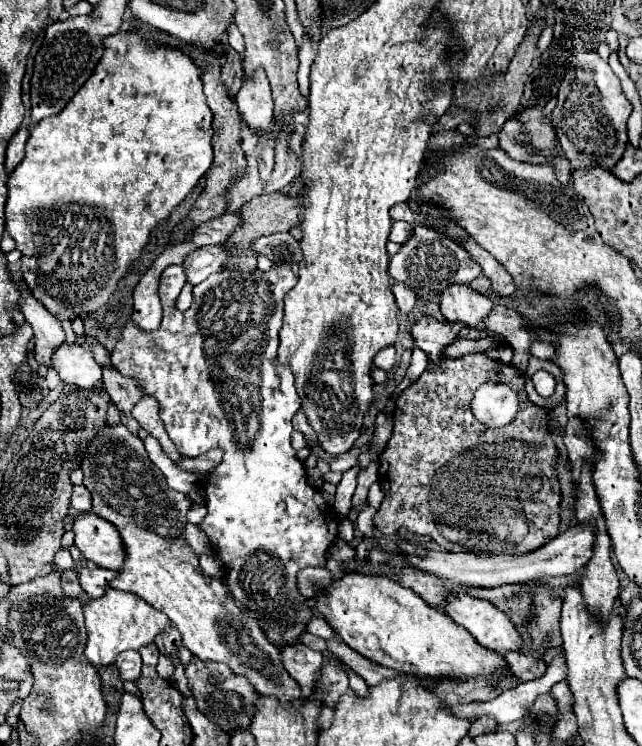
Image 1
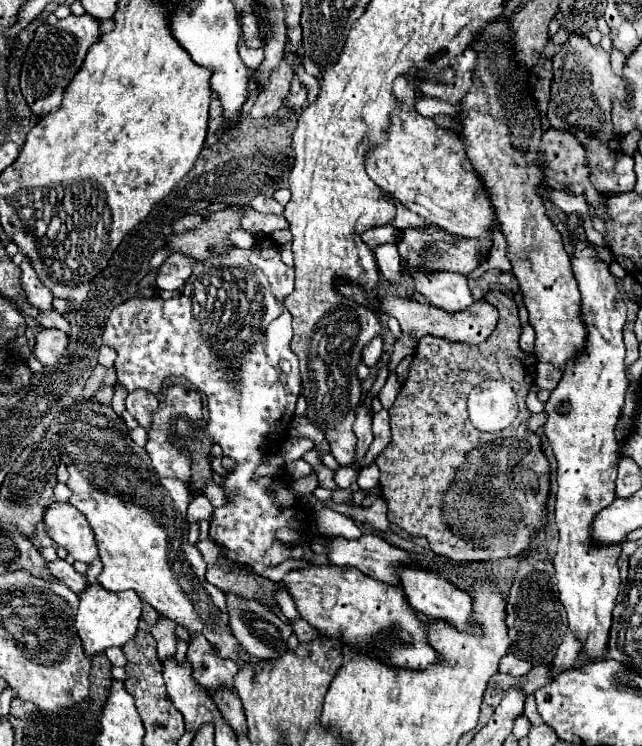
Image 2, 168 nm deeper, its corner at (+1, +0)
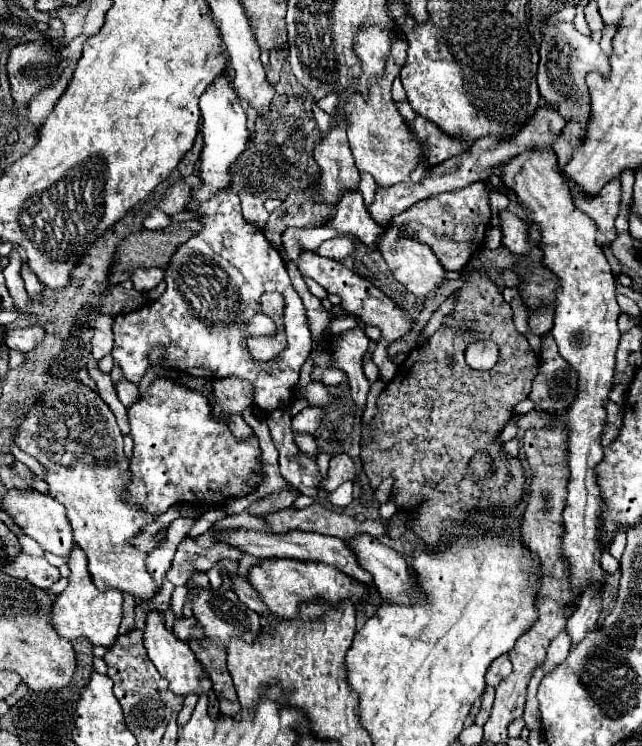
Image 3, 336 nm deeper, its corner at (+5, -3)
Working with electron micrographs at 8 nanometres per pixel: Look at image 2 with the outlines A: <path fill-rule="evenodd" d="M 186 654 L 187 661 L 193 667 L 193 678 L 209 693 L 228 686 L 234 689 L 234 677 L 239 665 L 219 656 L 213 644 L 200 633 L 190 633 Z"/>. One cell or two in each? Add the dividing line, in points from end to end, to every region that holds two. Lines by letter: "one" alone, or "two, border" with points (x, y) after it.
A: one

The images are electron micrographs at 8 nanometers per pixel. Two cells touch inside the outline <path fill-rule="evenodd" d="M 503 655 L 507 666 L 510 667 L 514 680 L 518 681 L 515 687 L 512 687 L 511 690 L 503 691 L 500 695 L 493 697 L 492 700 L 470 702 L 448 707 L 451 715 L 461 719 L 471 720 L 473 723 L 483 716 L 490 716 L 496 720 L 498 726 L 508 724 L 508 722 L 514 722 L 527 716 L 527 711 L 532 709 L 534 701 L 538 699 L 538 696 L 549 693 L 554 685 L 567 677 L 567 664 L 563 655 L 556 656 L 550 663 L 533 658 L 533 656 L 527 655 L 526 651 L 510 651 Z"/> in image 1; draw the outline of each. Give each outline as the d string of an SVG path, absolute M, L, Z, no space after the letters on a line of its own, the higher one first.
M510 651L503 655L514 680L518 682L534 681L546 675L547 663L527 655L526 651Z
M558 655L552 662L547 663L546 675L542 678L537 678L534 681L528 682L516 682L515 687L511 690L505 690L500 695L496 695L492 700L487 700L483 702L470 702L467 704L458 704L452 707L448 707L448 711L451 715L457 716L461 719L471 720L475 722L483 716L490 716L496 720L499 725L508 724L508 722L514 722L522 717L527 716L527 711L532 709L534 701L538 699L538 696L542 694L547 694L554 685L561 682L561 680L567 677L567 664L565 661L565 656Z

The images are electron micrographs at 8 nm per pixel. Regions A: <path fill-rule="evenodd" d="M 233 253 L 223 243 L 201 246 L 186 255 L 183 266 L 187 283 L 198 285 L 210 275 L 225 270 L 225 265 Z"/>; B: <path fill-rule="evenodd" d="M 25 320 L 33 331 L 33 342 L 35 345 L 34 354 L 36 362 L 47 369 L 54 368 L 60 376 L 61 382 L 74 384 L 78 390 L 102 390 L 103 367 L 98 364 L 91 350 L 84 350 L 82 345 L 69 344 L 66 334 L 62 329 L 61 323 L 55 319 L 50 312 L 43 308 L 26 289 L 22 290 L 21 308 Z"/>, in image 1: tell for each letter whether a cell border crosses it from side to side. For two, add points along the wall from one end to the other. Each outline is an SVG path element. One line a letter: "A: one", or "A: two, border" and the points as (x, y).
A: one
B: two, border (67, 339), (54, 353), (52, 357), (53, 367)

